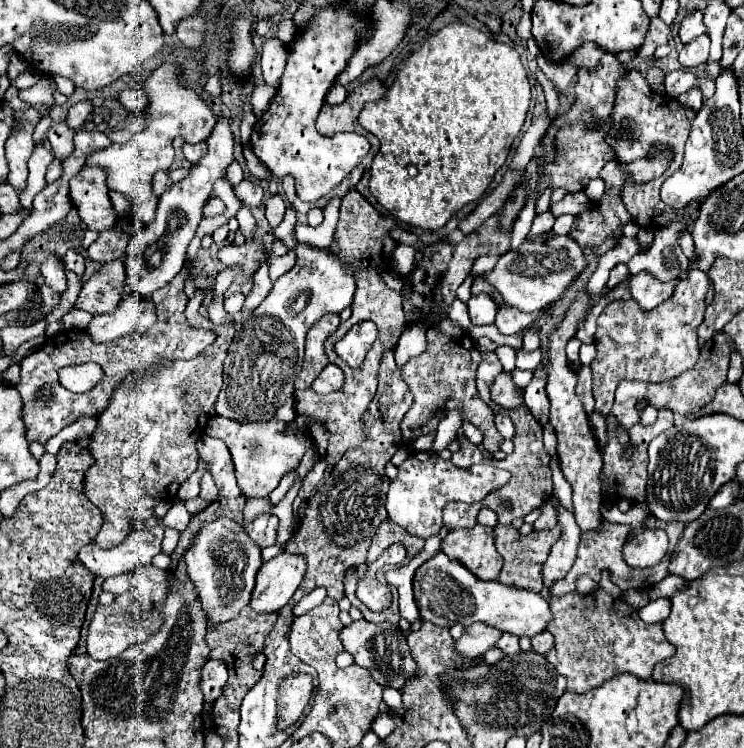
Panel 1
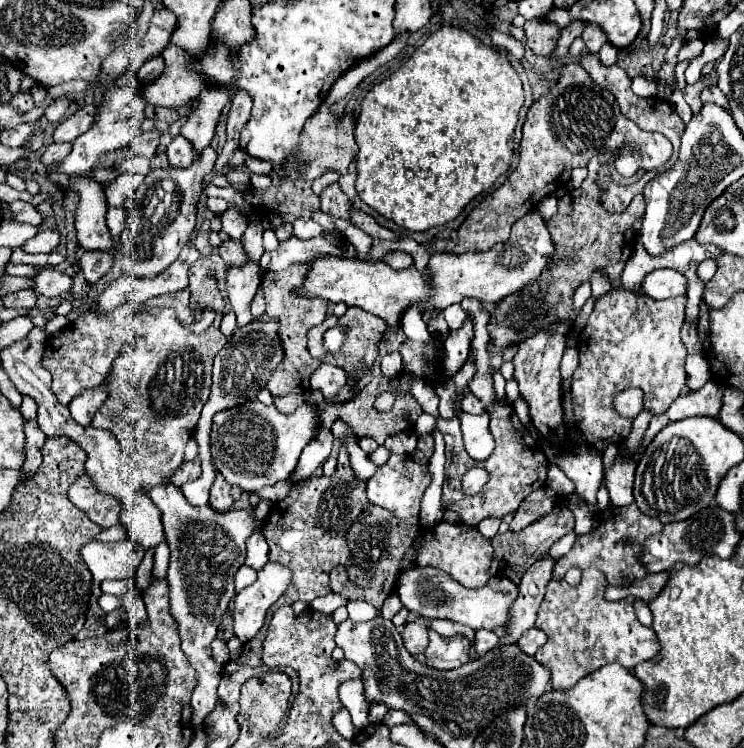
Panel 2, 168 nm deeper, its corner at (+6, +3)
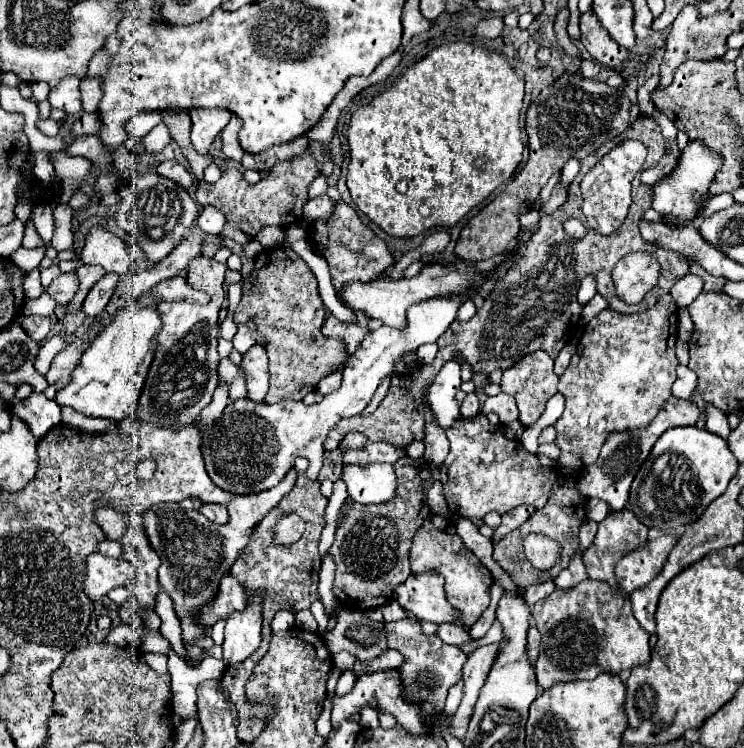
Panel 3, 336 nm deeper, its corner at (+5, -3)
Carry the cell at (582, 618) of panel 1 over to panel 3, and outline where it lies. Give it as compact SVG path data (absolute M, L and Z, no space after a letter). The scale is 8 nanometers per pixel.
M586 579L572 589L556 589L546 599L538 601L532 607L532 617L542 635L540 655L534 665L538 685L548 689L560 681L576 681L576 679L594 679L600 673L620 673L622 669L632 669L650 661L650 635L640 627L640 623L632 615L632 605L628 597L616 595L614 589L604 581Z

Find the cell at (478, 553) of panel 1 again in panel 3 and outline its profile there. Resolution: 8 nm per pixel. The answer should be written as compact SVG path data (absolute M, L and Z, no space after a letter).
M428 515L422 523L422 527L414 535L414 545L410 551L410 567L412 573L420 571L438 571L444 575L444 591L448 603L460 613L458 623L464 629L470 629L480 613L484 613L490 605L490 585L492 585L492 573L480 563L480 559L464 545L464 541L458 537L456 527L452 521L440 515Z

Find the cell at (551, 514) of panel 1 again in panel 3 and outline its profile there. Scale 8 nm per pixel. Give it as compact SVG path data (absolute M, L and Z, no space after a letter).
M520 505L512 511L508 511L508 515L502 515L502 523L494 529L494 535L492 535L492 541L500 541L504 535L508 535L512 529L520 527L530 515L534 513L534 507L528 507L528 505Z

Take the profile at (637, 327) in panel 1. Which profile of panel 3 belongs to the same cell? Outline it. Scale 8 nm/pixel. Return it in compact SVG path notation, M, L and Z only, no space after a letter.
M662 295L652 309L632 315L606 309L586 325L586 331L578 343L578 351L558 383L558 391L566 397L566 409L562 417L554 423L556 429L554 443L560 447L560 455L556 459L556 463L560 465L558 467L560 475L566 475L568 471L586 469L588 465L592 465L598 459L600 449L610 433L646 427L658 415L664 401L672 395L670 387L676 381L676 367L678 367L678 359L674 355L676 339L670 339L670 335L676 335L676 321L678 321L676 311L678 307L674 299L670 295Z

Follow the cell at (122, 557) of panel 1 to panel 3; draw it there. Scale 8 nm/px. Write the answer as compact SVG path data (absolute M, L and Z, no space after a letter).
M102 553L88 555L84 591L92 601L102 599L108 591L126 585L132 579L132 565L126 559L110 559Z

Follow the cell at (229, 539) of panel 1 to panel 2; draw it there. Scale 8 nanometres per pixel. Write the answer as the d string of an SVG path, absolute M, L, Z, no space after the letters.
M167 483L149 491L151 501L161 509L161 521L165 537L171 549L171 561L167 569L171 615L179 623L181 647L197 671L197 687L191 698L192 725L203 725L205 718L215 709L217 687L223 667L211 657L211 641L217 635L223 613L235 597L233 577L245 561L245 543L255 529L251 511L227 511L215 513L209 505L193 507L179 487Z

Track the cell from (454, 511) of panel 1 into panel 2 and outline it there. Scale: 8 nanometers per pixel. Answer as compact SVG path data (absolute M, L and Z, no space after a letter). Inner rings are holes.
M473 297L463 299L461 307L473 315L475 321L475 337L471 343L471 351L473 351L473 359L475 359L475 375L469 381L469 389L475 397L481 399L481 403L485 405L485 409L489 411L491 417L491 427L493 427L493 435L497 441L497 447L493 451L493 455L485 461L473 461L465 447L463 447L463 439L461 439L461 429L459 429L459 419L454 416L450 420L439 418L437 427L441 429L445 443L447 443L447 465L445 465L445 483L443 483L443 507L447 511L455 511L461 517L463 525L471 525L475 527L479 521L495 515L495 517L503 517L507 513L515 513L521 505L521 501L533 493L539 487L545 487L547 483L547 461L543 451L537 447L535 439L531 437L529 429L515 417L513 405L503 397L497 399L495 397L495 389L493 389L493 369L491 369L491 351L489 351L489 311L481 309L481 303L475 301ZM473 465L483 467L491 473L491 481L487 483L487 487L483 487L483 491L475 497L467 497L461 491L461 477L467 469L471 469Z

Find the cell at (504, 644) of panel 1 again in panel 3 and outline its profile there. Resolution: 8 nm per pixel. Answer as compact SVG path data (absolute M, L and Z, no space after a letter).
M442 623L442 625L438 625L436 635L448 645L462 645L462 643L472 641L470 633L464 627L460 627L458 623Z

